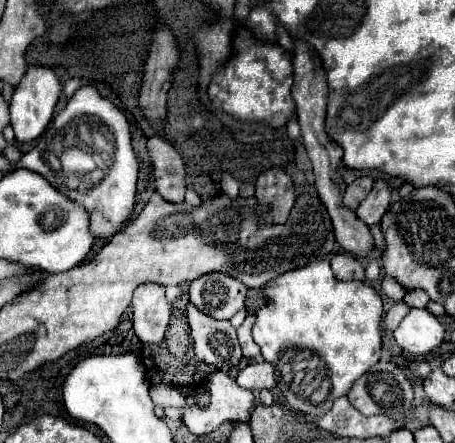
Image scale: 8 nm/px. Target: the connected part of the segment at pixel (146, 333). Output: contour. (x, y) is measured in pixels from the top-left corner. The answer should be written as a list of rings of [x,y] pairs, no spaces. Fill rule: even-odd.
[[[143,284],[133,294],[133,330],[141,342],[159,344],[169,326],[171,308],[165,298],[165,286]]]

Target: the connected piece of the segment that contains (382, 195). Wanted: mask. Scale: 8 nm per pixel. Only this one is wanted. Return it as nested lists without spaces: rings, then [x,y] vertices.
[[[379,180],[375,182],[373,190],[367,194],[367,198],[357,206],[355,214],[359,220],[363,220],[367,226],[379,224],[379,220],[383,218],[383,214],[389,208],[389,198],[391,198],[391,188],[387,186],[387,182]]]

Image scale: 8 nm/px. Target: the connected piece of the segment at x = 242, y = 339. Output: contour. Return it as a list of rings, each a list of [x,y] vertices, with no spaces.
[[[248,314],[243,324],[237,328],[238,341],[245,358],[255,358],[257,354],[260,354],[260,347],[255,343],[251,333],[251,327],[254,322],[255,316],[253,314]]]

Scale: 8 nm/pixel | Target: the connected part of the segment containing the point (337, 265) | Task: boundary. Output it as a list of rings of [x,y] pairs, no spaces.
[[[351,254],[331,256],[331,268],[337,280],[365,280],[363,264]]]

